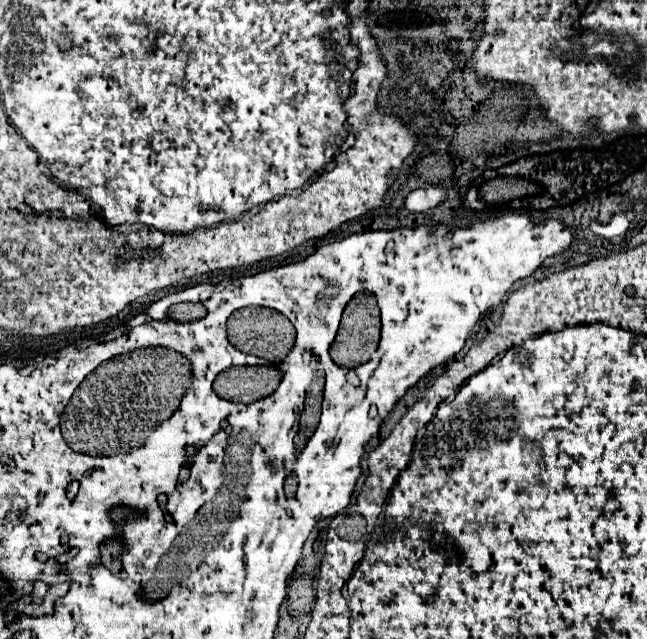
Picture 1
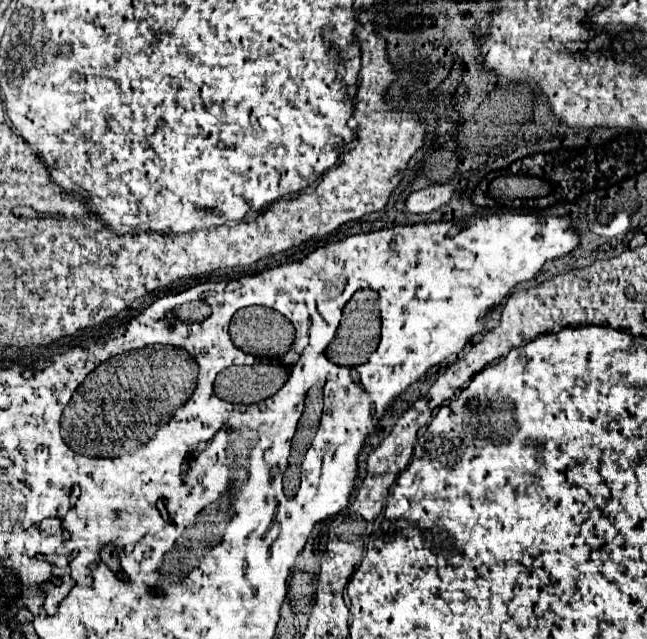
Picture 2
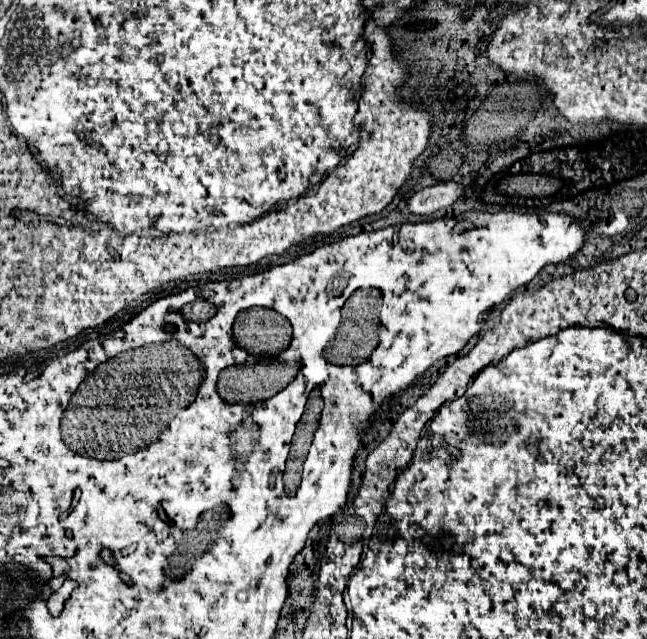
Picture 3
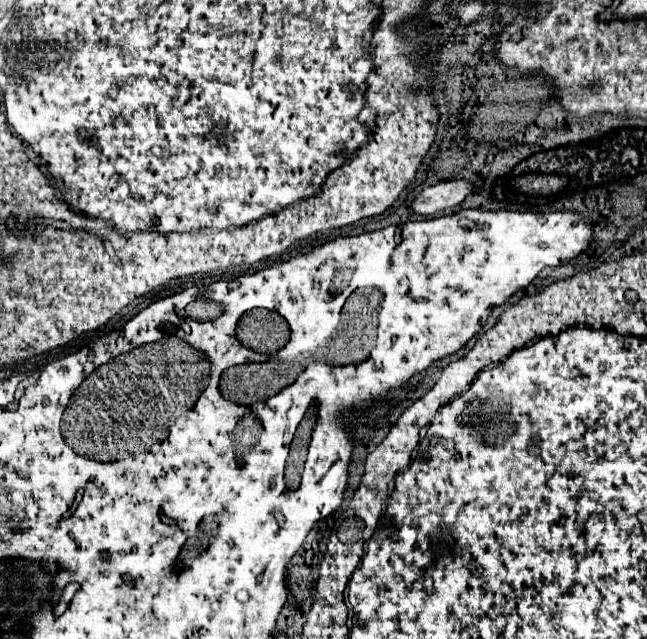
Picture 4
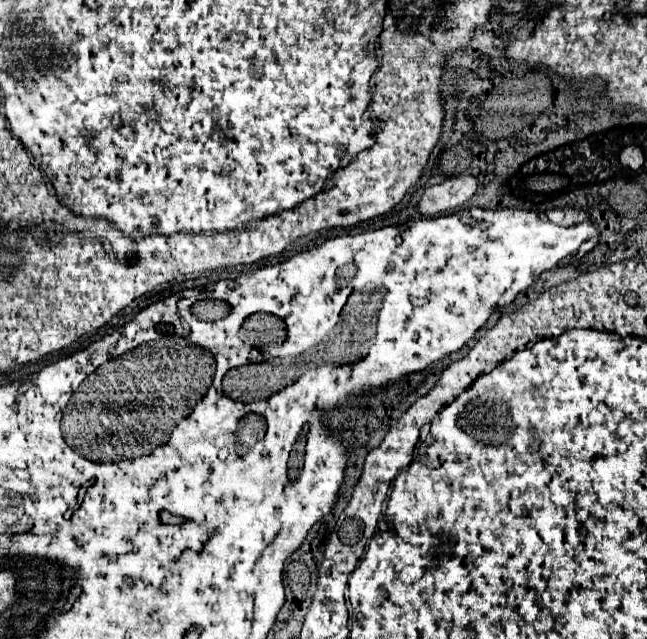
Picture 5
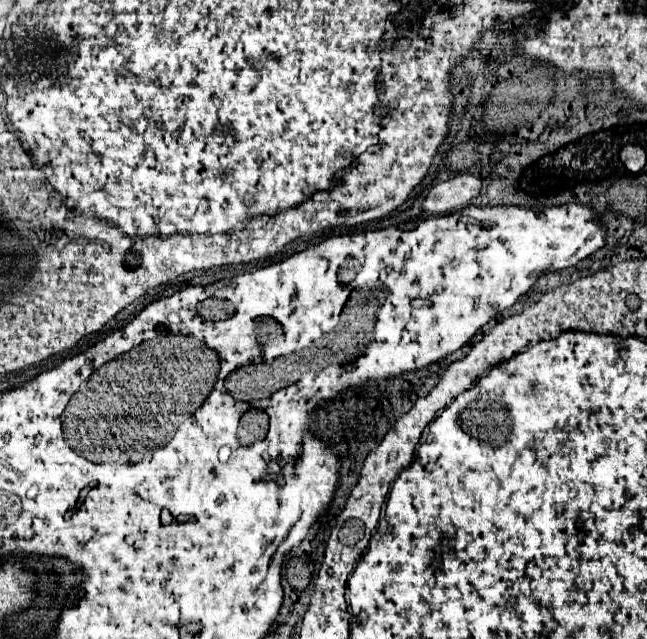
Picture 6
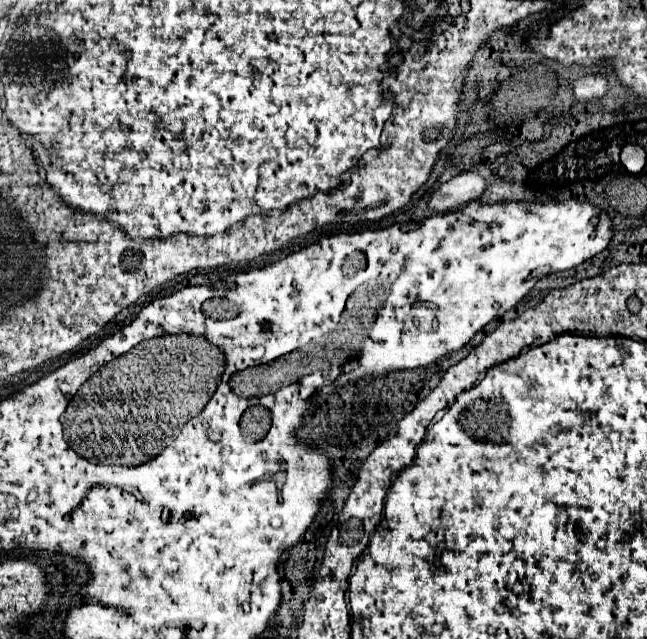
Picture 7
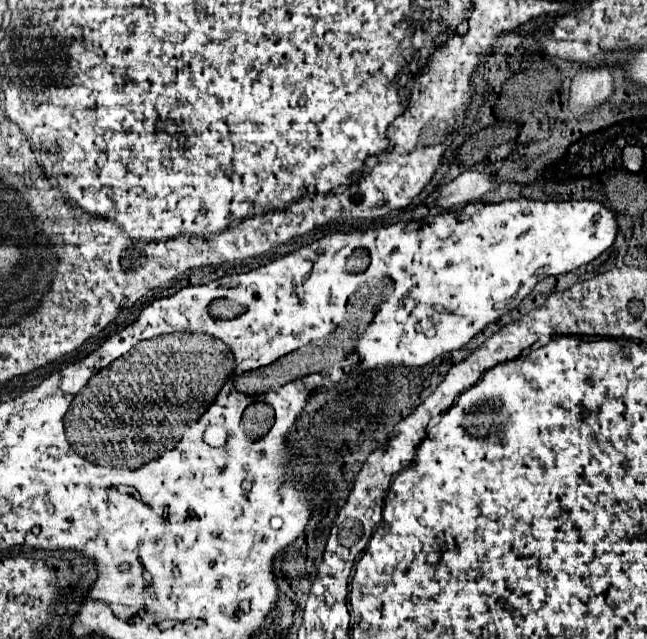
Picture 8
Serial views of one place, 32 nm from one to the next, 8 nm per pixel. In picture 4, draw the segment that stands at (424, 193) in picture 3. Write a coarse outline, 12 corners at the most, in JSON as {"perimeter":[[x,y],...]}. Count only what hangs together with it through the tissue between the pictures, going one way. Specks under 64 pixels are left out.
{"perimeter":[[444,180],[424,188],[412,204],[422,216],[460,206],[470,180]]}

